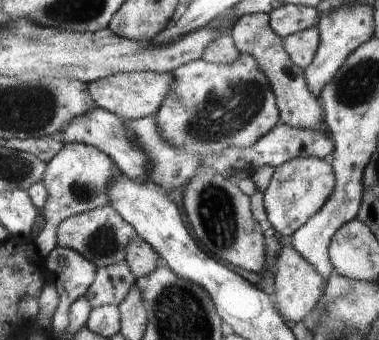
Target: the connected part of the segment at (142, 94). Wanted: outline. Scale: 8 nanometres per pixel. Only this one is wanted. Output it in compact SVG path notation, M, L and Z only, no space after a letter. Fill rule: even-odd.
M133 72L118 73L89 84L89 93L101 109L106 109L123 120L143 119L157 116L163 100L169 97L175 84L175 75L169 73Z

